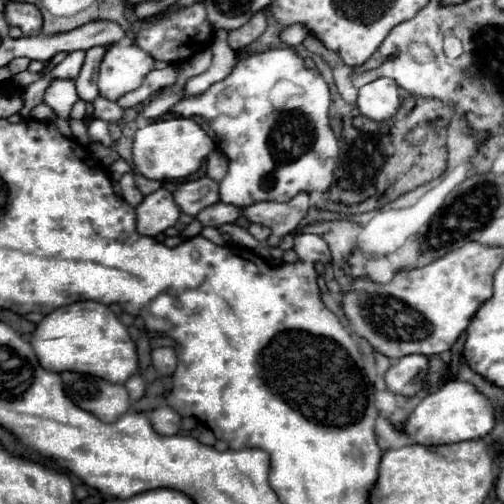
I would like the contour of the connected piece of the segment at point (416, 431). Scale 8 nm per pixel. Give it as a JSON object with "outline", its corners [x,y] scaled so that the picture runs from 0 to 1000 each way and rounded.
{"outline":[[[887,756],[867,780],[847,784],[827,812],[815,819],[815,827],[804,839],[804,863],[819,867],[823,879],[911,879],[931,871],[954,871],[970,863],[982,847],[982,815],[974,808],[974,796],[938,764],[927,756]]]}

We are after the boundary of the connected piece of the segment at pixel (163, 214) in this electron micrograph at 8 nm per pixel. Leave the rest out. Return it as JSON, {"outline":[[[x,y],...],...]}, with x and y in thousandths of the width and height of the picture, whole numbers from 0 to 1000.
{"outline":[[[312,375],[292,387],[272,411],[272,458],[292,470],[308,470],[327,454],[343,450],[355,435],[355,415],[343,399],[343,383],[331,375]]]}

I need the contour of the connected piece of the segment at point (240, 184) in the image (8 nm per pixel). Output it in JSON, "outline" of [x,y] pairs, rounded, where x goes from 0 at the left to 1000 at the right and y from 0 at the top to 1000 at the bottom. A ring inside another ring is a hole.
{"outline":[[[562,93],[474,121],[442,161],[419,169],[407,185],[355,196],[343,208],[343,224],[359,232],[399,232],[427,260],[431,288],[454,319],[454,339],[435,363],[438,399],[470,411],[494,411],[510,399],[573,399],[597,379],[641,383],[657,371],[673,292],[669,272],[653,252],[653,208],[657,185],[637,145],[609,137],[581,97]],[[442,185],[470,185],[470,224],[458,228],[458,220],[446,216],[458,200],[442,200]]]}

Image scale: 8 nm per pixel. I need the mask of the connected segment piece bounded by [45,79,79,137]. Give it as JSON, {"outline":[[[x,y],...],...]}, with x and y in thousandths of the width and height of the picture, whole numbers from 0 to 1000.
{"outline":[[[109,157],[97,165],[97,177],[89,177],[89,204],[113,224],[113,252],[121,256],[121,264],[129,264],[129,272],[141,272],[141,256],[137,256],[137,220],[145,212],[145,204],[153,200],[153,181],[145,161],[129,161],[129,157]]]}

